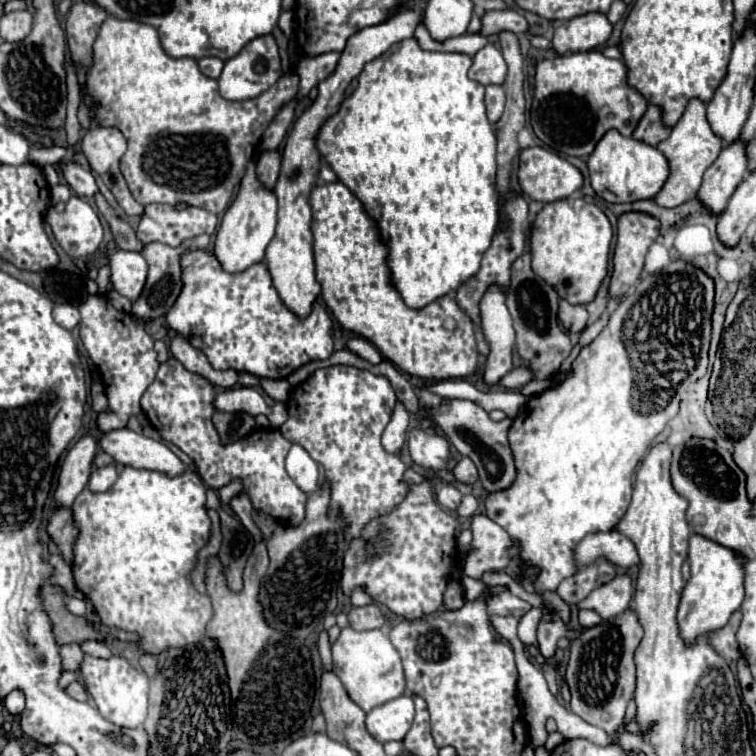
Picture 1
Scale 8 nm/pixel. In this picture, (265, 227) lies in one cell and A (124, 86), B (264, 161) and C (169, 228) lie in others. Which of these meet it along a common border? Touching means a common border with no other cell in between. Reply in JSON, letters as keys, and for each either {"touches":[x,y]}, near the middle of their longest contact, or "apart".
{"A":{"touches":[237,187]},"B":{"touches":[259,178]},"C":{"touches":[217,226]}}

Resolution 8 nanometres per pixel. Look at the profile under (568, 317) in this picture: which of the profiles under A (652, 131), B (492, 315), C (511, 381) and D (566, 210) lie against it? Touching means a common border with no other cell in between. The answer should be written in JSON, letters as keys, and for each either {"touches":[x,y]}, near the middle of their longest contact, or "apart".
{"A":"apart","B":"apart","C":"apart","D":{"touches":[571,303]}}

